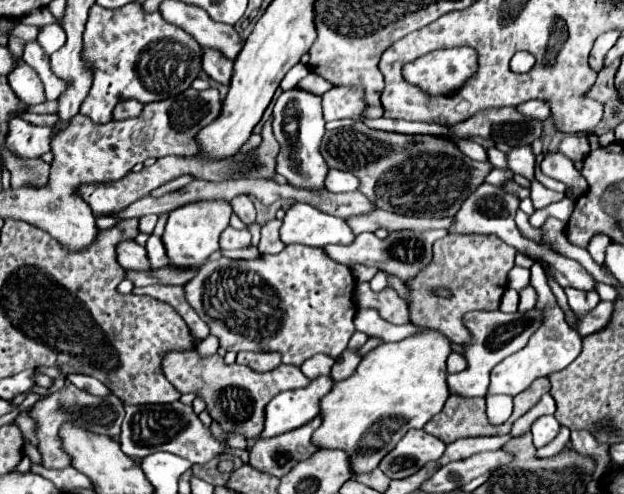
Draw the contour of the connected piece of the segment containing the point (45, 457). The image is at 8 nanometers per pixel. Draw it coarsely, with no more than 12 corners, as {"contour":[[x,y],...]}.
{"contour":[[70,384],[24,414],[34,420],[42,466],[70,466],[64,420],[116,438],[124,404]]}

